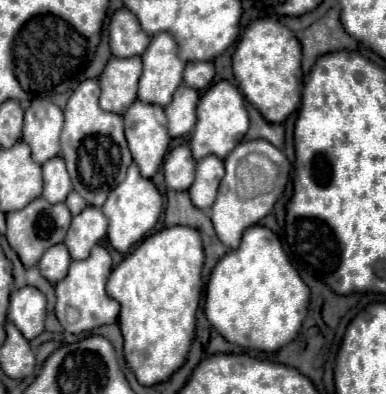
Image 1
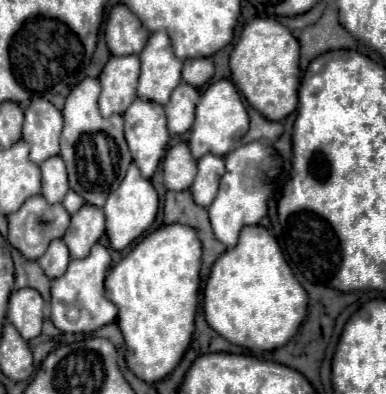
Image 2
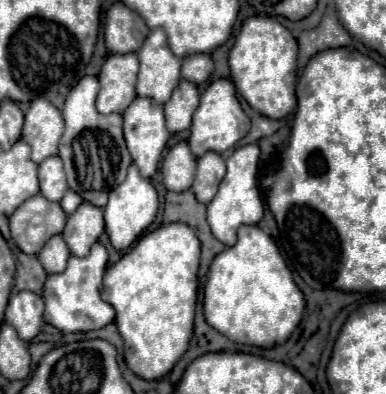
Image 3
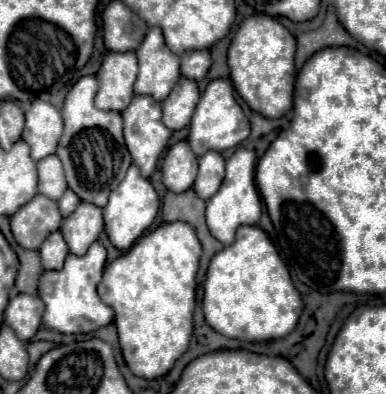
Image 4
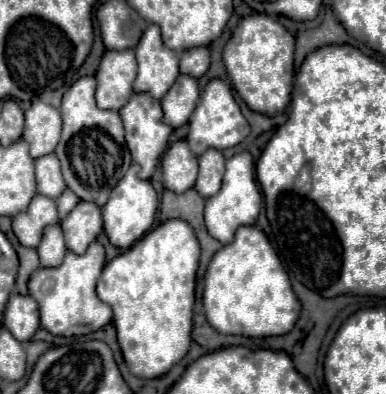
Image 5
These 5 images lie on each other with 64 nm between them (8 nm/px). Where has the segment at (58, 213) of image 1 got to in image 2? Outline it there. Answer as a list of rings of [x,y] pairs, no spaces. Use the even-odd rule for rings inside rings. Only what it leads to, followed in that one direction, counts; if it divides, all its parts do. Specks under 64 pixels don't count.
[[[32,196],[28,198],[20,210],[8,214],[8,240],[14,248],[20,250],[20,254],[28,260],[38,260],[44,254],[44,248],[48,248],[48,244],[54,238],[62,238],[68,226],[70,214],[66,214],[62,204],[48,204],[44,200],[44,196]]]

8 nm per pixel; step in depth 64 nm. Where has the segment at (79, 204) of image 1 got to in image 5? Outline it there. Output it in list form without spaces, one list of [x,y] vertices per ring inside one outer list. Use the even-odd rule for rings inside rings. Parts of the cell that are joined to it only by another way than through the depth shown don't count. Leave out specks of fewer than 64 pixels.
[[[64,190],[62,194],[60,194],[60,198],[56,200],[56,206],[58,206],[58,216],[60,216],[60,220],[64,218],[64,216],[68,216],[68,212],[76,206],[80,202],[80,198],[72,192],[72,190]]]

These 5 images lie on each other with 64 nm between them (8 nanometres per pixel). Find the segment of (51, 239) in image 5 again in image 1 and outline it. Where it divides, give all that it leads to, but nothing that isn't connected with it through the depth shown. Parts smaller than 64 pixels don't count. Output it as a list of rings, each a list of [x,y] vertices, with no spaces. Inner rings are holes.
[[[54,244],[52,248],[48,248],[44,252],[44,256],[38,262],[38,268],[40,268],[42,276],[54,284],[56,280],[62,280],[68,274],[70,262],[72,262],[72,258],[68,254],[68,248],[64,244]]]

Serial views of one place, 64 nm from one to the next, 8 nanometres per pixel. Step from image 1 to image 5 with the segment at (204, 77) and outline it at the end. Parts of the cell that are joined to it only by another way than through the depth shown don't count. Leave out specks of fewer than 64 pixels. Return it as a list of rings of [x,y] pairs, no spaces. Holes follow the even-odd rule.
[[[206,46],[188,48],[180,54],[180,72],[200,78],[210,66],[210,50]]]

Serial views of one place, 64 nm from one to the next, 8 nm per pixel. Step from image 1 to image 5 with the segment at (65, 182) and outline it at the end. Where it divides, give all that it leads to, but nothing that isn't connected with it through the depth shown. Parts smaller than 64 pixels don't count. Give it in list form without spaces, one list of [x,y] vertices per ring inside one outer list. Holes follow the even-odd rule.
[[[48,154],[36,160],[36,182],[38,182],[38,194],[48,198],[58,198],[60,192],[66,188],[56,154]]]

